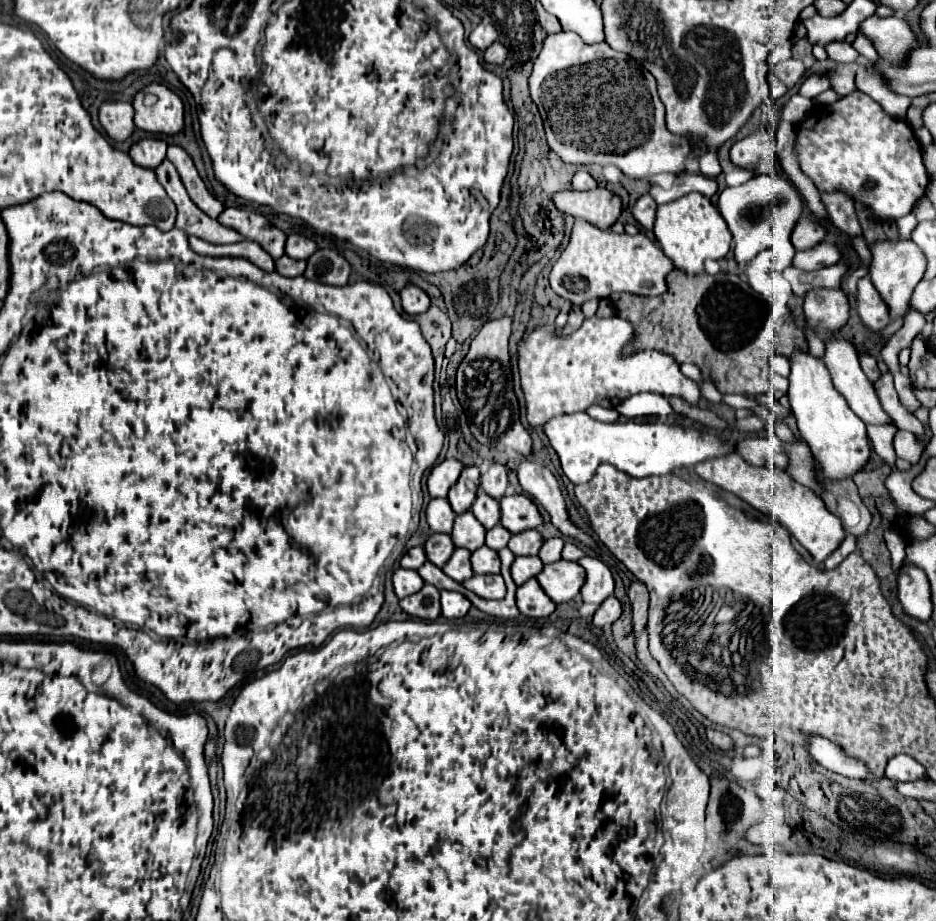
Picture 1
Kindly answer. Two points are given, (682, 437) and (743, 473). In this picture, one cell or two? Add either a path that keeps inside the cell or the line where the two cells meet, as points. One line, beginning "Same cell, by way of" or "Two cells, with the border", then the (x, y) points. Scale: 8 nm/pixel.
Two cells, with the border (692, 470), (697, 464), (700, 464), (705, 460), (720, 458), (721, 456), (728, 456), (729, 454), (736, 453)

